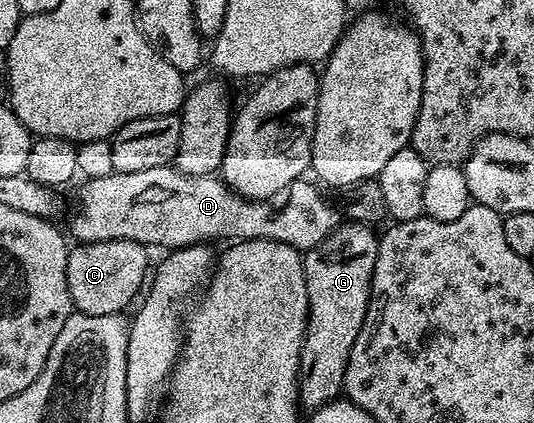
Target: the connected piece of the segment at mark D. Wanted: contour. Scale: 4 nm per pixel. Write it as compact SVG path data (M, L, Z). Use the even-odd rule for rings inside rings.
M173 164L161 165L160 167L148 167L148 171L128 171L127 173L113 173L112 175L104 175L104 179L89 179L85 182L86 186L78 193L78 214L74 217L74 222L71 223L70 229L74 232L74 241L85 243L87 241L115 241L116 239L124 239L125 241L135 241L147 247L153 245L163 245L163 250L173 251L183 249L189 245L201 245L203 243L215 243L214 241L222 241L225 237L234 237L235 242L240 241L255 241L256 239L264 239L265 241L279 241L285 245L291 245L293 249L305 251L314 249L326 237L330 236L340 224L340 213L337 208L334 209L326 202L326 197L321 193L323 190L319 188L313 180L299 179L294 181L288 187L281 189L272 195L266 197L263 201L251 201L249 197L241 197L237 191L229 184L226 185L221 181L221 176L218 175L192 175L191 173L181 173Z

